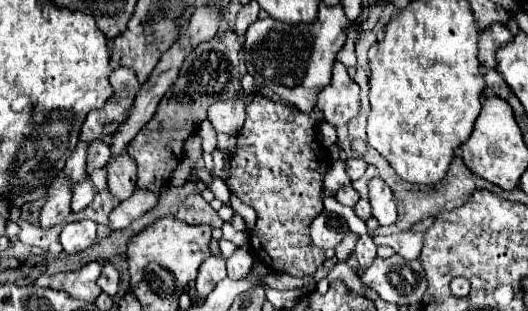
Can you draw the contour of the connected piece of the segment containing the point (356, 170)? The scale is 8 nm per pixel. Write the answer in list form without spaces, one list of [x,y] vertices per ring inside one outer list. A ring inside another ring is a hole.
[[[347,159],[345,161],[345,169],[347,169],[347,175],[351,181],[359,179],[365,173],[365,167],[367,167],[367,163],[361,159]]]

